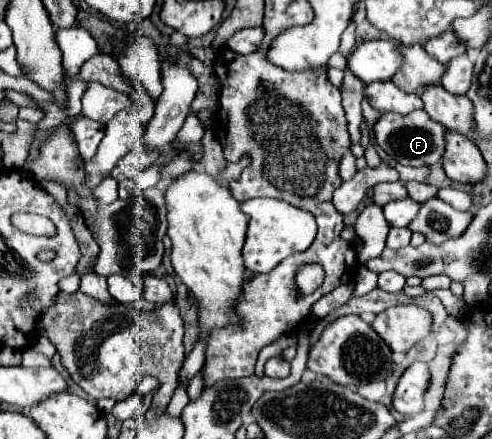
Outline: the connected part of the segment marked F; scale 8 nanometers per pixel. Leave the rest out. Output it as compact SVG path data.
M414 110L406 116L400 114L382 114L382 118L374 124L376 132L376 144L384 148L394 160L398 160L404 166L434 166L444 156L444 136L446 126L440 122L434 122L426 110Z

